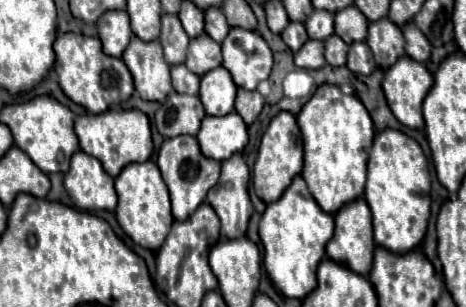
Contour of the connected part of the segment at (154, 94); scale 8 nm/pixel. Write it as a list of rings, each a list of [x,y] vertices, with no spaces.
[[[137,36],[131,38],[123,52],[123,62],[135,80],[135,90],[143,100],[163,102],[171,92],[169,64],[163,58],[163,48],[157,40],[143,42]]]

